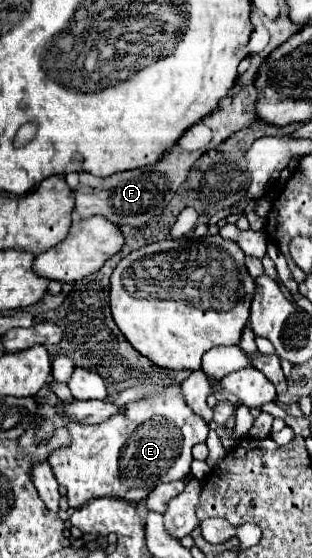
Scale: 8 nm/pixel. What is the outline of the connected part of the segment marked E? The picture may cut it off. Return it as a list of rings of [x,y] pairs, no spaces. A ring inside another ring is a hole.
[[[179,384],[165,388],[159,396],[129,402],[125,412],[95,426],[69,420],[59,406],[57,412],[71,432],[71,444],[51,454],[49,466],[57,482],[67,488],[71,508],[103,496],[141,502],[159,482],[169,482],[161,478],[163,474],[173,474],[173,480],[187,478],[193,462],[191,448],[203,444],[209,434],[207,422],[187,406]]]

